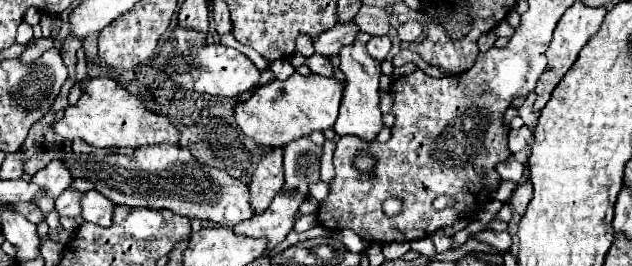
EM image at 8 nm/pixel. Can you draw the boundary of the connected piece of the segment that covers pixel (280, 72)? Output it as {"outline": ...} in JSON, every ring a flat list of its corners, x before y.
{"outline":[[272,61,272,63,270,63,270,69,272,69,274,77,280,79,280,81,284,81,284,79,288,79,290,75,296,73,296,69,294,69,288,61]]}

